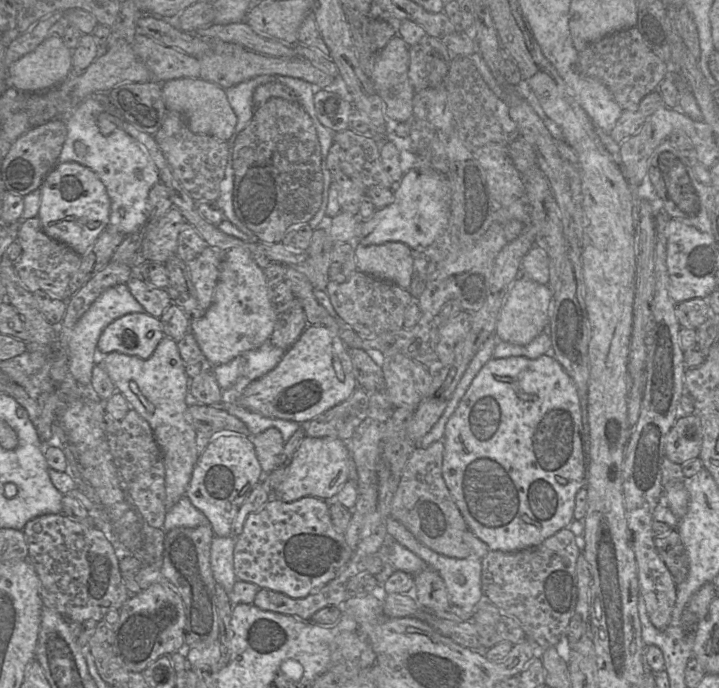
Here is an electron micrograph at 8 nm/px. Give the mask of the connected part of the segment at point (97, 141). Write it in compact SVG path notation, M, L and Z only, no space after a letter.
M96 93L95 95L86 98L67 117L65 117L65 122L66 122L66 126L67 126L67 136L66 136L65 142L63 144L63 148L61 150L61 153L59 155L58 163L76 162L78 164L81 164L81 165L89 168L98 176L98 178L102 181L102 183L106 187L108 196L109 196L110 201L111 201L110 218L109 218L108 226L112 227L113 229L117 229L118 231L122 232L125 235L128 235L130 233L137 231L140 227L145 225L145 223L147 222L148 195L149 195L151 188L156 183L160 182L159 173L158 173L157 166L155 165L154 161L152 160L151 156L149 155L147 150L144 148L144 146L141 143L139 143L137 140L135 140L133 137L128 135L125 131L123 131L120 128L116 128L109 135L102 135L101 134L101 132L98 128L98 125L97 125L97 117L103 112L109 113L109 114L115 116L116 118L118 118L119 120L124 120L122 113L115 106L113 106L111 104L110 99L108 97L108 93Z

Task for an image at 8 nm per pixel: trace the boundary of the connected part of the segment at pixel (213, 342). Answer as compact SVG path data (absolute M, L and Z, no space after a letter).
M233 247L223 253L213 303L202 318L190 323L189 330L212 366L226 364L270 340L278 320L271 304L271 290L250 251Z

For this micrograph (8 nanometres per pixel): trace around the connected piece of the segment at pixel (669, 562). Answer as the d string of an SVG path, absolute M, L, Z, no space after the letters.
M672 530L664 536L655 537L654 544L674 582L680 584L688 574L689 558L679 532Z

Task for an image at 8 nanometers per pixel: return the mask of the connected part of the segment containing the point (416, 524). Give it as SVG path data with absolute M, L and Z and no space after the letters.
M433 442L426 448L416 447L405 464L391 503L390 516L401 523L423 545L451 558L479 558L482 560L490 551L468 527L455 504L442 475L444 443Z

